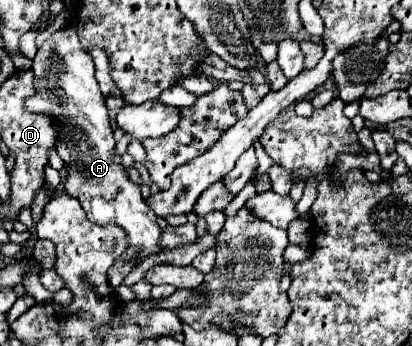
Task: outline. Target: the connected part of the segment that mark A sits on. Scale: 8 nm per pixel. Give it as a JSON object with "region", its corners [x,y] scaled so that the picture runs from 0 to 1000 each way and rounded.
{"region":[[[148,81],[104,121],[104,133],[90,145],[90,162],[80,168],[80,214],[85,272],[61,283],[61,318],[124,335],[133,364],[143,364],[133,434],[163,491],[163,561],[197,584],[221,642],[294,653],[313,682],[313,705],[342,717],[337,757],[352,740],[386,728],[381,694],[391,659],[376,642],[381,624],[367,618],[367,601],[342,566],[342,543],[313,520],[313,503],[294,474],[294,451],[279,445],[279,405],[269,353],[260,341],[255,277],[245,272],[231,231],[231,185],[221,156],[197,145],[182,81]]]}

